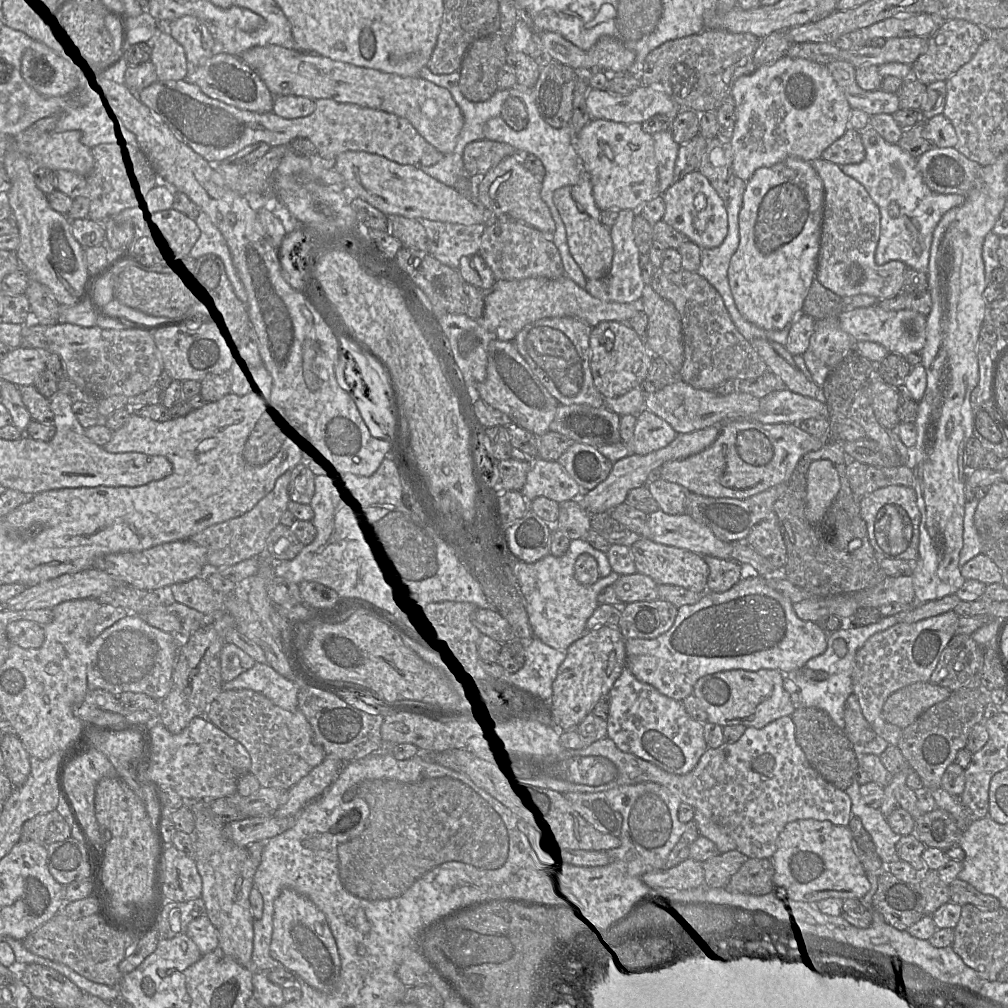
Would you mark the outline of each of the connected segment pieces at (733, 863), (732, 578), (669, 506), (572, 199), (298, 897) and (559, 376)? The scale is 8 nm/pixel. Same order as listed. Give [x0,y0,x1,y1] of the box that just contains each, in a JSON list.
[[705,848,748,887],[704,556,747,592],[645,479,689,515],[553,171,613,280],[270,888,341,993],[513,317,604,406]]

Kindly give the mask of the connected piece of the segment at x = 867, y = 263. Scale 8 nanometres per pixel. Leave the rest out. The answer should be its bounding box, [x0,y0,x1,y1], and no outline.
[811,157,908,300]

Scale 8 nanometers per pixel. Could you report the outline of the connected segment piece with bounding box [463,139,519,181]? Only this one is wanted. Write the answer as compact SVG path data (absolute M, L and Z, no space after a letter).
M486 139L478 140L465 148L464 168L469 177L478 181L502 160L515 154L519 153L510 144Z

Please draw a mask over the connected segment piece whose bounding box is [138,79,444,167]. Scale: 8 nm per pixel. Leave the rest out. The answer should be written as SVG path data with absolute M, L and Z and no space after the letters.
M186 79L157 81L140 91L138 98L153 114L160 117L181 142L188 145L211 164L230 163L228 159L245 147L256 143L263 142L274 147L290 144L296 138L309 139L315 145L317 154L324 159L335 159L336 156L346 151L365 151L383 156L399 164L424 167L432 166L444 157L444 154L428 143L408 120L385 111L351 103L339 103L332 99L316 100L315 111L309 116L286 119L276 115L273 111L258 113L243 110L210 98L197 85Z

